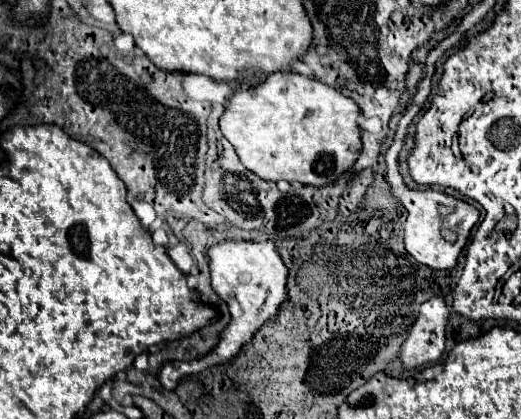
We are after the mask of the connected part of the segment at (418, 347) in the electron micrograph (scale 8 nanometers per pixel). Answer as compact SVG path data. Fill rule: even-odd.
M444 297L428 299L420 307L420 315L400 351L406 369L414 369L422 363L432 363L442 357L448 319L450 309Z

